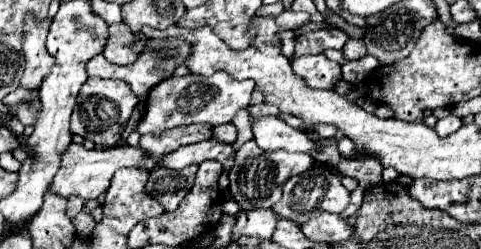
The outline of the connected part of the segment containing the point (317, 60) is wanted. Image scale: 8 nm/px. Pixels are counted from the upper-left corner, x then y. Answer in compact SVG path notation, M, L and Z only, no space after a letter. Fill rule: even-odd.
M305 55L305 57L297 57L291 61L291 67L293 71L305 79L305 83L311 87L311 89L333 89L337 85L337 81L341 81L341 65L335 63L335 61L329 61L325 55Z

